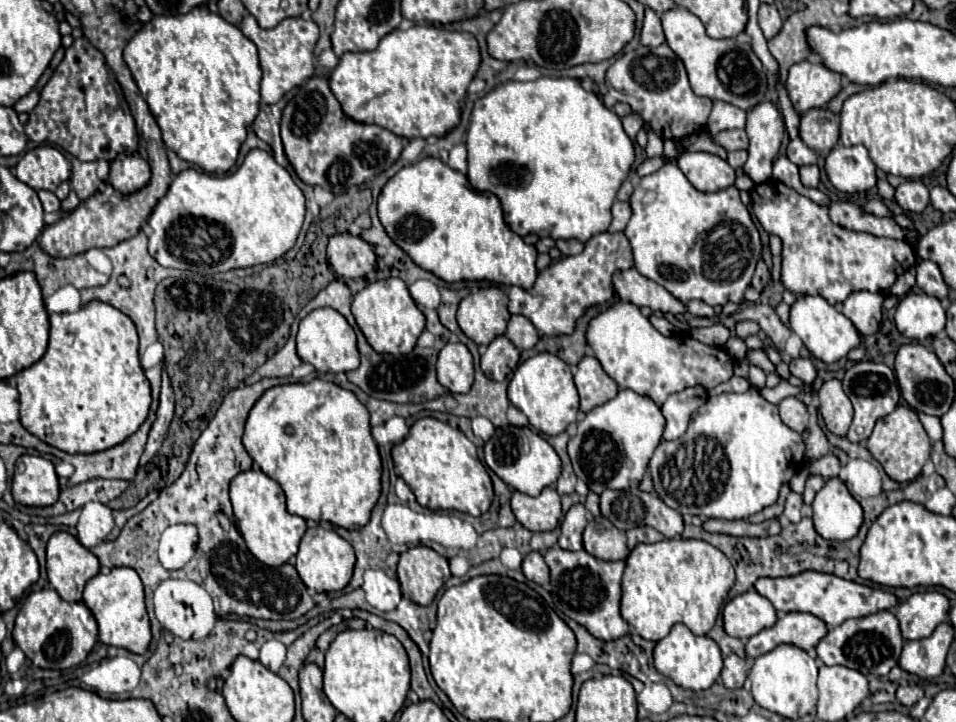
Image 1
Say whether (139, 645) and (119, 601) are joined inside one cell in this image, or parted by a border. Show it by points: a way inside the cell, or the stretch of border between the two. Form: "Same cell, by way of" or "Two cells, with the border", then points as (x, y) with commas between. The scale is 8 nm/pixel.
Same cell, by way of (134, 624)

